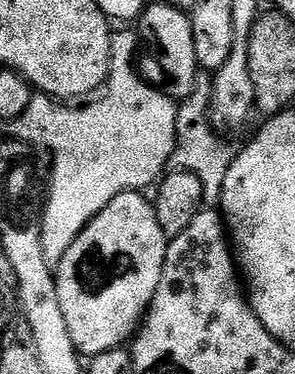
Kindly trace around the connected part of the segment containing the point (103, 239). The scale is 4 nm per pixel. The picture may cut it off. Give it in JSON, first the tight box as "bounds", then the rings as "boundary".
{"bounds":[55,190,170,356],"boundary":[[[134,190],[114,196],[114,200],[79,231],[81,234],[69,244],[60,266],[58,262],[55,267],[58,300],[66,316],[66,328],[70,328],[70,340],[74,340],[81,356],[121,349],[139,331],[158,292],[170,239],[162,232],[162,224],[158,224],[155,205],[144,197],[143,193]]]}

